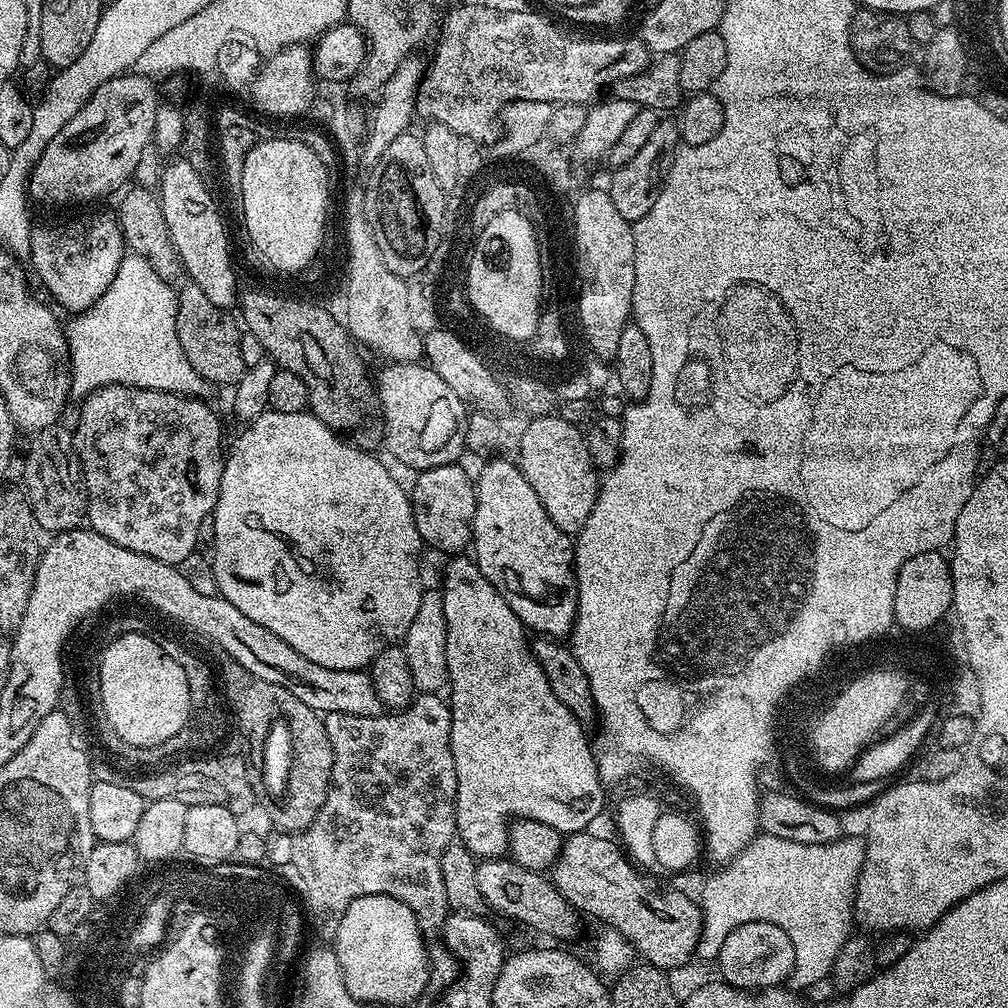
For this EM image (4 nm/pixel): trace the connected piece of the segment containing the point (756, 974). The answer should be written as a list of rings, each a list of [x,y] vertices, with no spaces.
[[[746,922],[738,926],[722,942],[722,950],[718,967],[723,983],[735,988],[774,988],[783,985],[793,975],[796,963],[794,962],[794,946],[786,933],[778,930],[778,926],[770,926],[770,922]]]

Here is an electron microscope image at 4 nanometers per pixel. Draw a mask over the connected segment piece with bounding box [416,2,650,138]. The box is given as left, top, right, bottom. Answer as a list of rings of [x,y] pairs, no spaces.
[[[481,2],[464,4],[444,20],[440,41],[432,64],[427,65],[417,94],[416,112],[429,116],[429,121],[450,126],[462,138],[472,128],[480,128],[480,116],[518,101],[589,105],[597,101],[612,85],[642,71],[650,62],[650,51],[641,37],[576,38],[554,26],[546,17],[527,9],[522,12],[500,12]]]

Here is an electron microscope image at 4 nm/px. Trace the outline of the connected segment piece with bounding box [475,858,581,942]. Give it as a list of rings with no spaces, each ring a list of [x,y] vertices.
[[[510,858],[481,859],[475,869],[480,899],[494,911],[501,912],[520,924],[529,924],[534,931],[541,932],[544,936],[553,936],[556,939],[553,941],[556,942],[570,939],[579,930],[581,917],[566,902],[566,898],[562,898],[562,894],[552,885],[547,875],[526,870]]]

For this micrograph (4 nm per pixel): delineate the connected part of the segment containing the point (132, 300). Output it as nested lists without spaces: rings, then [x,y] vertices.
[[[135,254],[125,255],[121,260],[120,266],[116,271],[114,282],[110,282],[110,286],[102,294],[102,298],[98,298],[96,304],[91,304],[85,312],[73,315],[69,324],[66,324],[66,343],[68,345],[68,356],[70,357],[70,392],[79,398],[87,398],[96,391],[97,388],[105,388],[111,384],[124,384],[128,388],[149,388],[150,390],[158,390],[159,392],[179,392],[181,396],[190,396],[193,398],[207,397],[210,391],[210,385],[207,380],[203,380],[194,370],[194,366],[190,366],[190,362],[184,357],[184,352],[180,349],[178,342],[178,334],[176,333],[176,292],[173,285],[167,280],[163,280],[156,273],[152,263],[145,260],[143,256]]]

